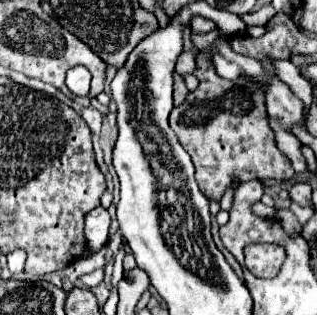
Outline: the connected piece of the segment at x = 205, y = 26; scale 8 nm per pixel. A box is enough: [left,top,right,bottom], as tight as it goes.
[191,17,217,35]

